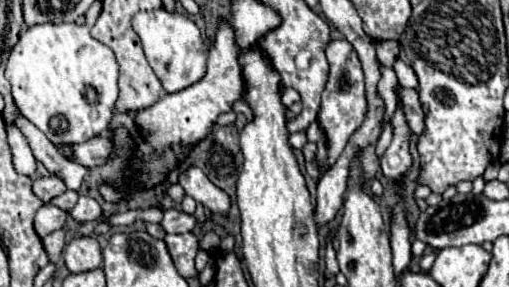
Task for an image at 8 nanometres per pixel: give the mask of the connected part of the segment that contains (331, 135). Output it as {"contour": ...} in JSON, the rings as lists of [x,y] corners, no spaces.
{"contour":[[[331,40],[327,44],[327,62],[329,62],[329,78],[327,86],[321,94],[321,108],[317,122],[325,134],[327,140],[327,168],[335,164],[339,154],[343,152],[349,136],[361,126],[365,110],[367,110],[367,100],[365,100],[365,82],[363,82],[363,68],[361,62],[355,54],[355,48],[347,40]]]}

